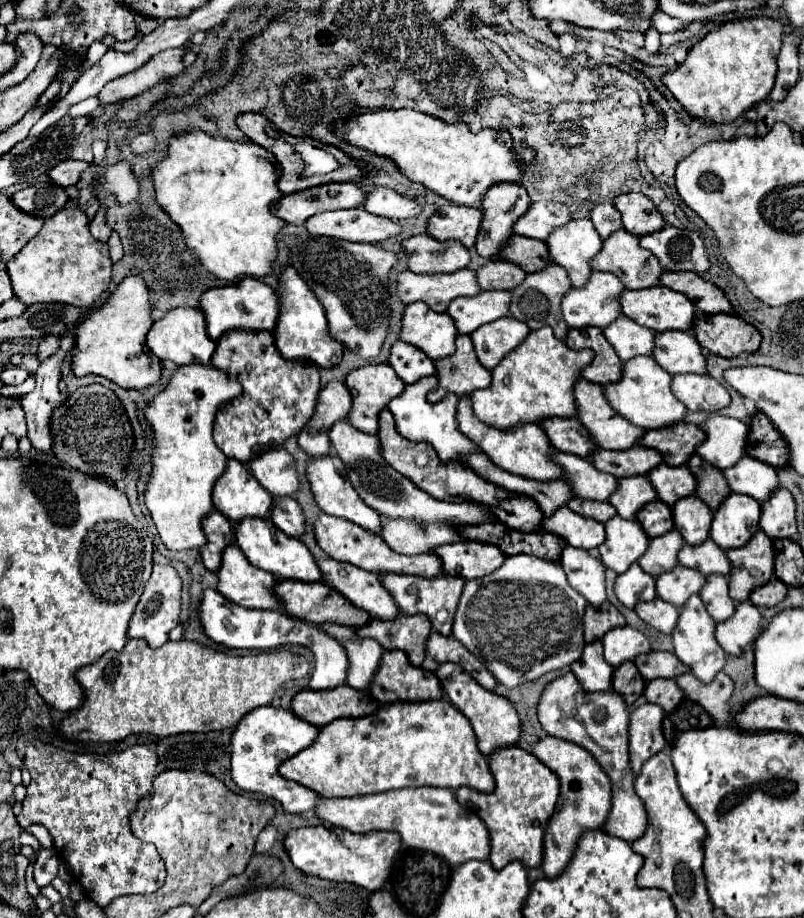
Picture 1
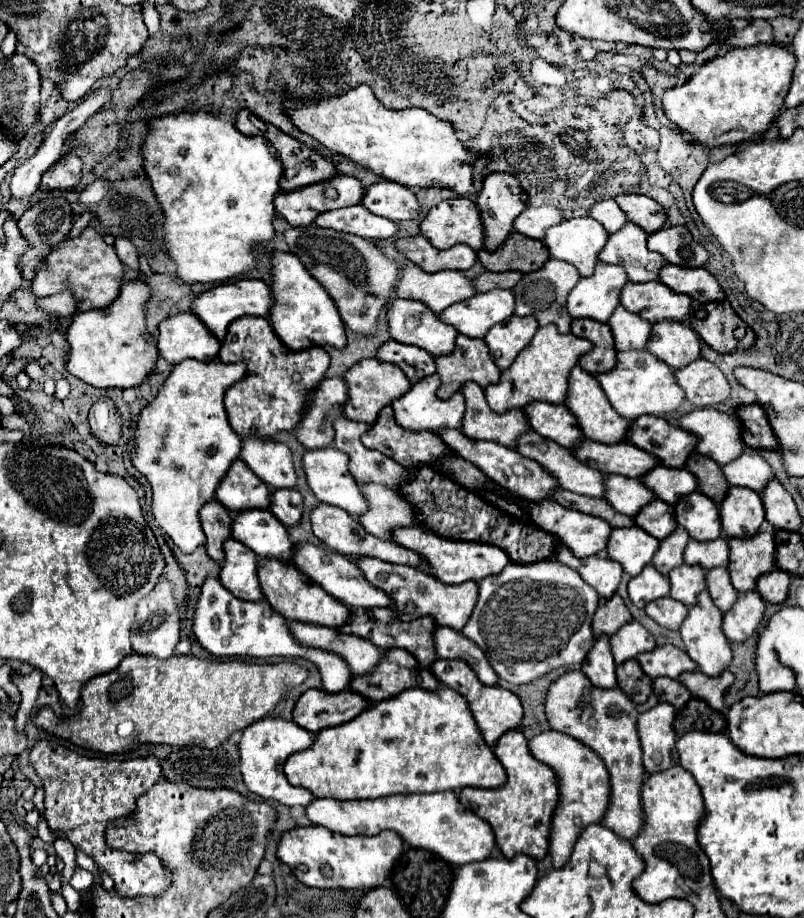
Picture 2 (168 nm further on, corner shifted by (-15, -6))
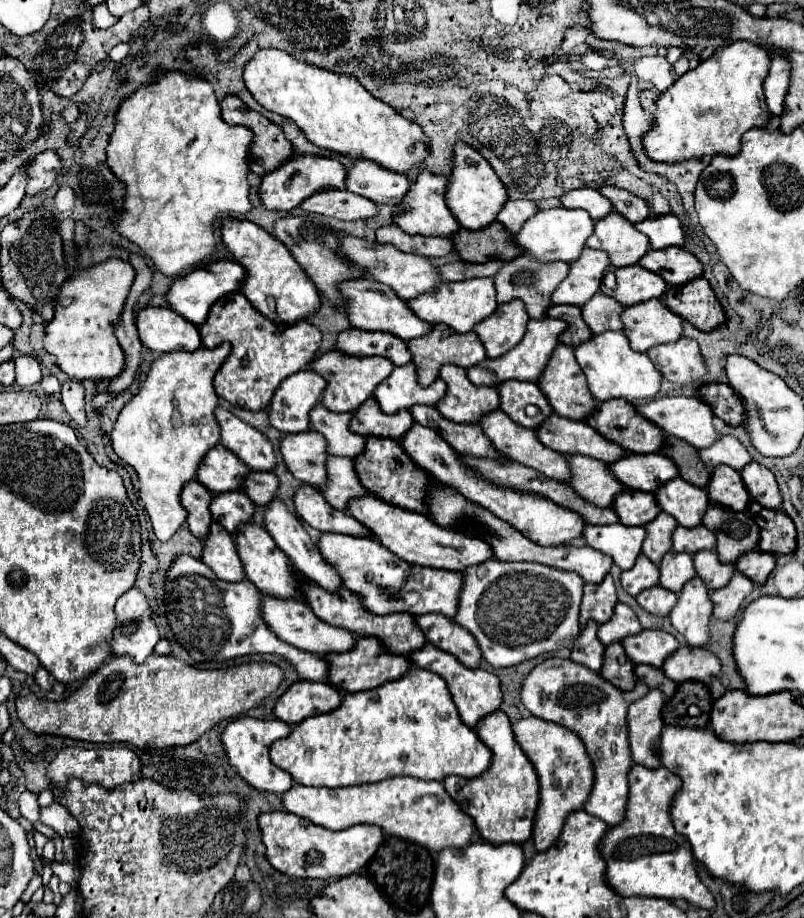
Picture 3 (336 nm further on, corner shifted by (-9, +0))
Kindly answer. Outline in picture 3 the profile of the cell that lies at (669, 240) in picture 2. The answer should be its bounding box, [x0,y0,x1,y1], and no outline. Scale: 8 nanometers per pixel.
[634,214,684,248]

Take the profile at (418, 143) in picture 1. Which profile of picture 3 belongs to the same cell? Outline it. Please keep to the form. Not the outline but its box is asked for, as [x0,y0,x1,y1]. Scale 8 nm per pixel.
[244,48,428,174]

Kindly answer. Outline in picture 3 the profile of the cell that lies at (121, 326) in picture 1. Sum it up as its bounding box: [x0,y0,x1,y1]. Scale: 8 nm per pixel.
[44,258,134,380]

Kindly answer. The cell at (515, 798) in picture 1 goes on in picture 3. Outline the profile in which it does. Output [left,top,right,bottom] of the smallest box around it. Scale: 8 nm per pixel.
[444,710,540,844]

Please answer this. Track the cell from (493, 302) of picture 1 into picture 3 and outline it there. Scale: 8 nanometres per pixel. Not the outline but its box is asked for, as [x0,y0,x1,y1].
[406,278,498,334]

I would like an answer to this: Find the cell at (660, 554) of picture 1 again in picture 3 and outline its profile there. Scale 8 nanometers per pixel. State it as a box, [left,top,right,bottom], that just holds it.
[642,512,678,564]

